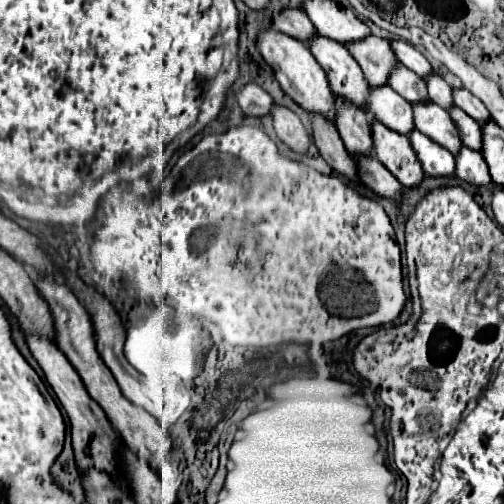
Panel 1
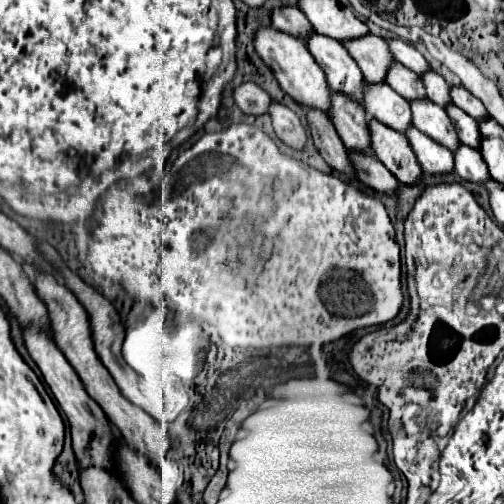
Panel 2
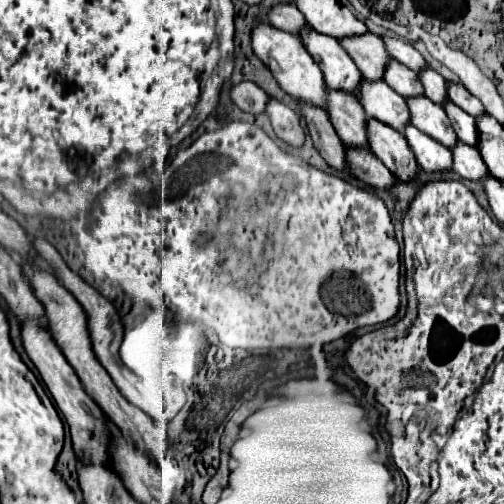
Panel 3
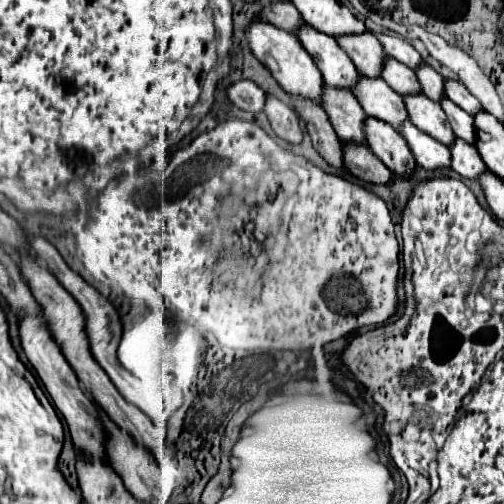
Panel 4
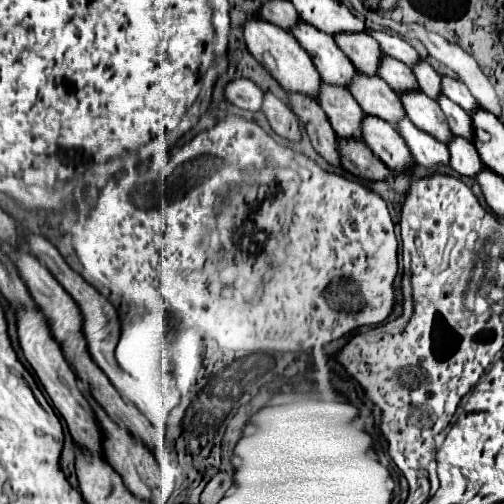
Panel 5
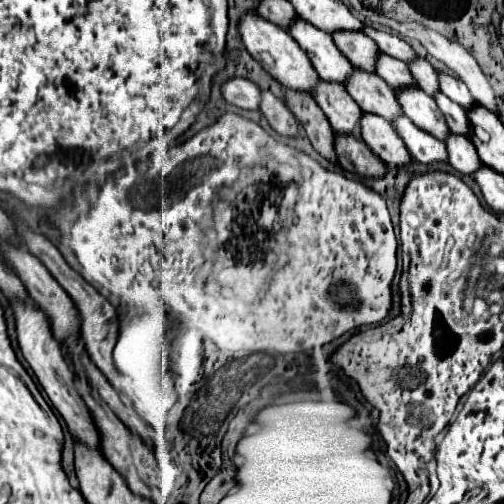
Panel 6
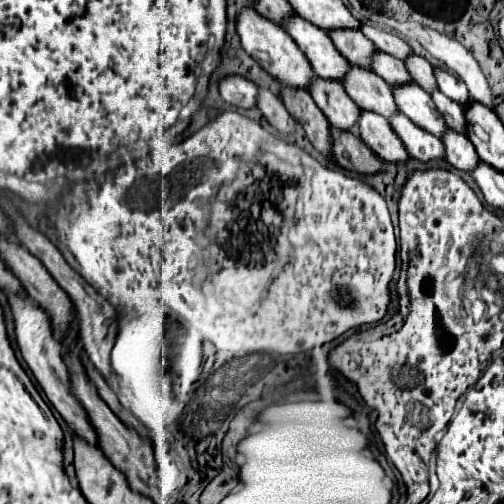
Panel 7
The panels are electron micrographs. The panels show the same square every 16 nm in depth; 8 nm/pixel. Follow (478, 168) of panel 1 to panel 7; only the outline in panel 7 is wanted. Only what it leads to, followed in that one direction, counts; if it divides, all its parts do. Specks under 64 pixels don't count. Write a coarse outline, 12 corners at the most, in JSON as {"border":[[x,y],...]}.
{"border":[[456,132],[442,140],[446,160],[460,172],[480,162],[474,144]]}

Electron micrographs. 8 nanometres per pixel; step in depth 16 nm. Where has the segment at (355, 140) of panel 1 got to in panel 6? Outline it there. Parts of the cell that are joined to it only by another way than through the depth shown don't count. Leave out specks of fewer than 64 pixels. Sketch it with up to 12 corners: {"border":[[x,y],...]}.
{"border":[[320,80],[314,100],[336,132],[360,136],[364,112],[344,86]]}

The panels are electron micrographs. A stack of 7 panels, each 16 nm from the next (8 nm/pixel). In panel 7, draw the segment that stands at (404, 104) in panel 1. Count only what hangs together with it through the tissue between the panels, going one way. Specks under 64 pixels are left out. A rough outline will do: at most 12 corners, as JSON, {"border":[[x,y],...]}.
{"border":[[352,66],[344,88],[362,110],[390,118],[400,112],[392,88]]}

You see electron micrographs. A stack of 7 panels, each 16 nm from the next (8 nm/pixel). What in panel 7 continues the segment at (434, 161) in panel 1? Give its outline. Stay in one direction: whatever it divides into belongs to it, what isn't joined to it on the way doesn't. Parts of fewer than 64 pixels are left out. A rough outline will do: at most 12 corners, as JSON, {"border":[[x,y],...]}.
{"border":[[404,114],[390,120],[412,158],[446,160],[444,144]]}

